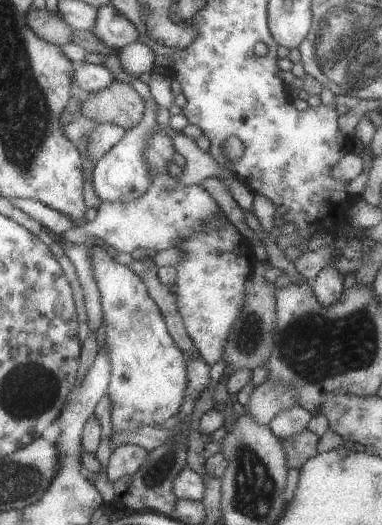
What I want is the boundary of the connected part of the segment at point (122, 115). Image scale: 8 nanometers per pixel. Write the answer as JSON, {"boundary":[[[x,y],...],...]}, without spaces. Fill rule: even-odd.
{"boundary":[[[114,80],[106,88],[88,93],[81,102],[82,114],[97,123],[112,123],[126,130],[144,116],[145,100],[130,83]]]}

